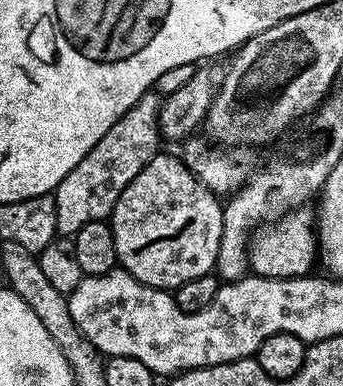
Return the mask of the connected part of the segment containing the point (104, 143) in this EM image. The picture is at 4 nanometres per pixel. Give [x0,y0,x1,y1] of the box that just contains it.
[54,91,161,237]

